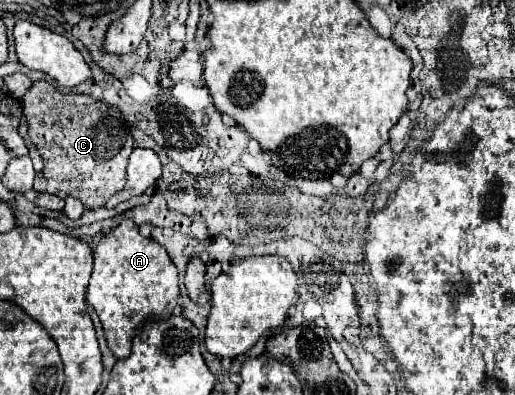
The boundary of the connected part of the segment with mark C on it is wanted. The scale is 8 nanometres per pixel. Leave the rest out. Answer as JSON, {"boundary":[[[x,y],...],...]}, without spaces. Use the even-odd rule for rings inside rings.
{"boundary":[[[36,81],[32,89],[22,97],[22,109],[28,119],[28,133],[44,161],[44,169],[40,175],[36,175],[36,181],[34,181],[36,191],[52,193],[62,199],[76,197],[82,201],[86,209],[98,209],[114,193],[124,189],[126,163],[134,149],[134,139],[130,135],[130,125],[118,107],[112,107],[104,101],[96,101],[90,95],[60,93],[48,81]]]}

